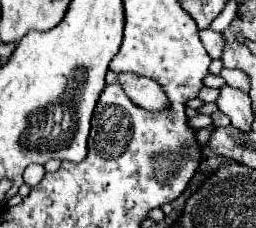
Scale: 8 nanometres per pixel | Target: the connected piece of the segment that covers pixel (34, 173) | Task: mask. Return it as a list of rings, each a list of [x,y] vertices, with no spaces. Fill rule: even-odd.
[[[40,164],[28,166],[28,168],[26,168],[26,174],[24,174],[24,182],[26,182],[28,186],[36,186],[36,184],[42,180],[44,174],[46,174],[44,166],[40,166]]]

